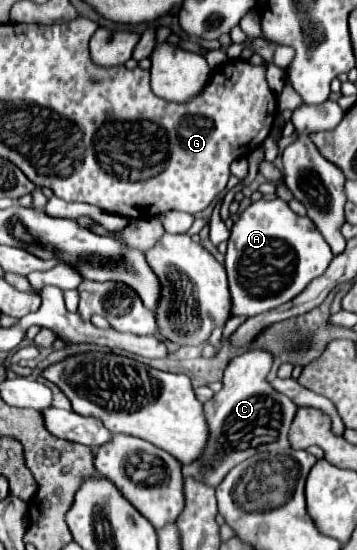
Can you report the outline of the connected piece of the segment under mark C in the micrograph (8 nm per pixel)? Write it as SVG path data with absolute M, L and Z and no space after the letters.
M255 349L235 357L229 363L223 377L223 389L217 391L211 401L203 403L203 413L209 427L207 445L193 463L181 465L183 477L193 477L195 481L215 487L235 465L255 453L289 447L287 433L297 405L285 395L273 391L267 383L265 377L271 369L271 361L273 357L267 351Z

